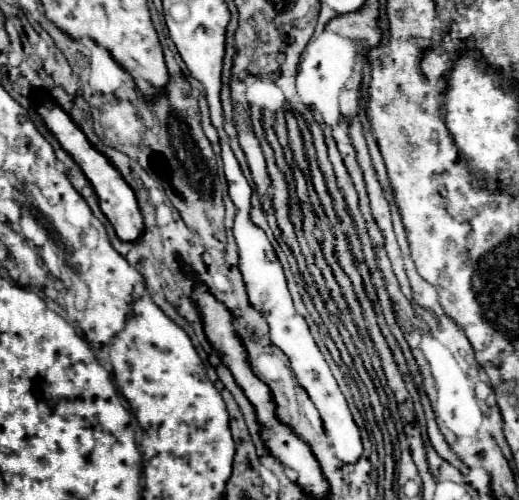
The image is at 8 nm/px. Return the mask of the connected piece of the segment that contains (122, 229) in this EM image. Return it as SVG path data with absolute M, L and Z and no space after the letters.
M37 105L37 113L41 115L43 123L47 125L47 129L53 133L53 137L59 141L59 145L75 159L75 163L83 169L85 177L89 179L89 183L93 185L97 197L99 197L99 207L105 213L105 217L109 219L109 223L115 227L115 233L119 235L119 239L123 241L135 241L141 233L143 233L143 217L137 205L137 199L133 195L133 189L127 185L127 181L123 179L123 175L115 169L115 165L111 165L111 161L107 161L107 157L103 153L99 153L85 137L85 133L79 129L79 125L75 125L75 121L69 117L67 111L63 111L61 107L53 107L53 113L45 107L45 105Z

